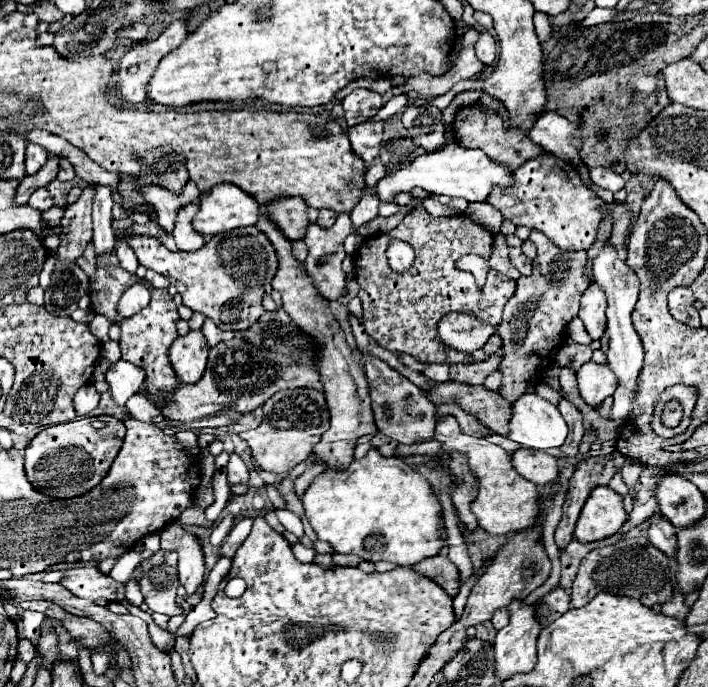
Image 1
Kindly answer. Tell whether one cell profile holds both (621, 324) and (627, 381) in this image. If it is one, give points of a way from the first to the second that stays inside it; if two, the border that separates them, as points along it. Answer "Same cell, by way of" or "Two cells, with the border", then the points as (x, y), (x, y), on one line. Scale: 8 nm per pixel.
Same cell, by way of (631, 353)

